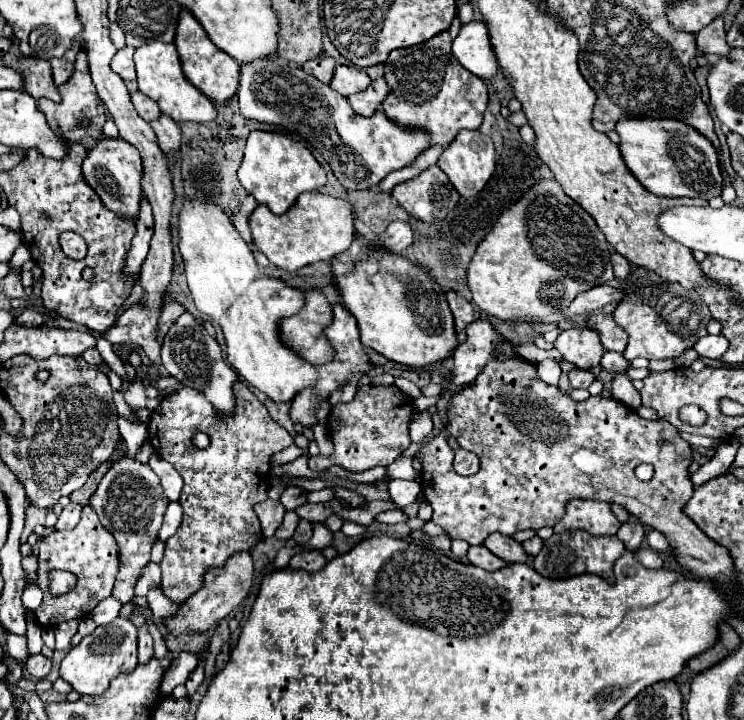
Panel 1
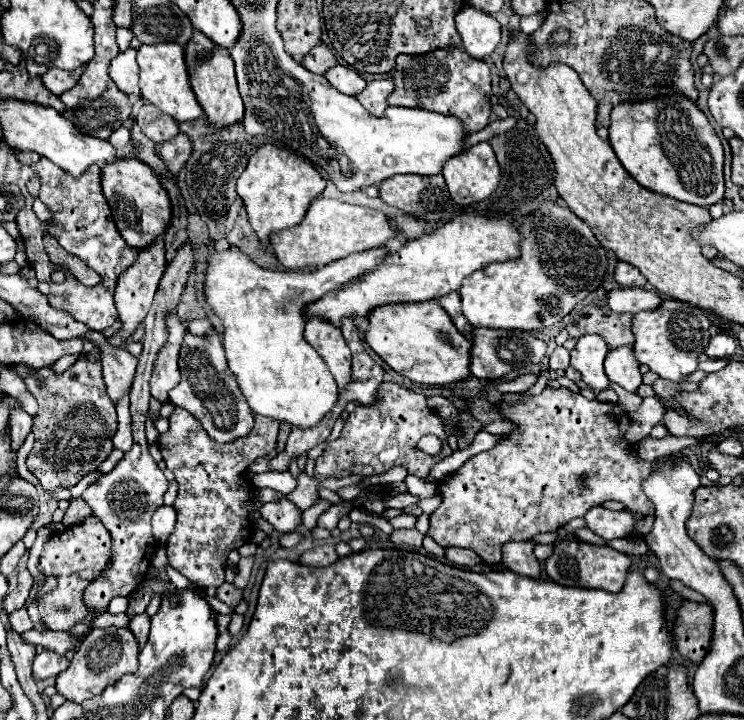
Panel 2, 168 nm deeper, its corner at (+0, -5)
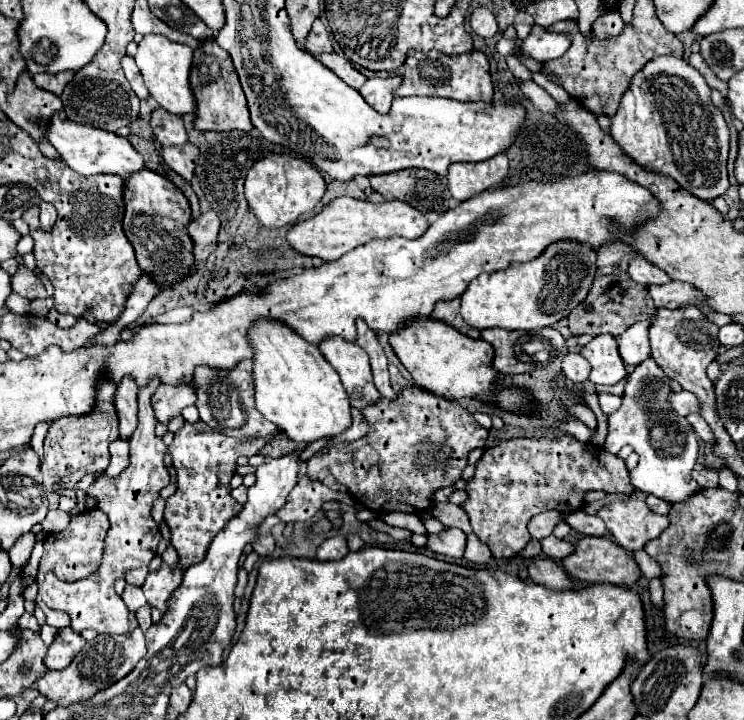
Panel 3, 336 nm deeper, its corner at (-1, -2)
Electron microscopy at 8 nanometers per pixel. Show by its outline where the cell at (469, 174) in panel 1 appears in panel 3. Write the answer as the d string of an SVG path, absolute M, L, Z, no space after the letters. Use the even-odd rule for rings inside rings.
M501 152L495 160L483 160L479 164L451 164L447 174L447 188L459 202L473 198L505 180L509 172L507 156Z

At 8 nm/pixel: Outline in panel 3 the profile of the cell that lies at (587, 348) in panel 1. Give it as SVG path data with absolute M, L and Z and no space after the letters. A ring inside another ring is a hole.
M611 334L595 336L581 348L579 354L591 364L589 380L593 384L613 386L627 374L627 368L617 350L617 340Z

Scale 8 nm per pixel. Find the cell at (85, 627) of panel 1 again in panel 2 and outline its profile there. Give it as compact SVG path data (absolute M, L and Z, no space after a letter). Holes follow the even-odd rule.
M32 629L32 631L26 631L26 633L22 633L20 635L24 641L30 641L30 643L34 643L34 645L42 645L44 649L50 649L50 651L58 651L58 653L66 653L68 649L72 649L74 647L74 641L76 639L72 639L68 633L64 633L64 631L60 631L60 633L56 633L56 631L50 631L50 629L46 629L46 631L36 631L36 629Z

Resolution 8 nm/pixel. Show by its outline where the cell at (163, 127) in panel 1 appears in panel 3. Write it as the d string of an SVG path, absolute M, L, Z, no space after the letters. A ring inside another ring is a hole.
M187 142L183 144L183 148L179 146L167 146L161 150L161 158L165 160L165 164L169 168L173 168L181 178L185 178L187 182L193 178L193 170L199 158L199 150Z

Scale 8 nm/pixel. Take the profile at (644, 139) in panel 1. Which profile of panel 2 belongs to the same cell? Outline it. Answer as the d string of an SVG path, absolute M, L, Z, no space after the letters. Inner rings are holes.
M672 93L616 105L608 141L620 163L642 187L700 207L724 199L724 149L708 117L690 97Z

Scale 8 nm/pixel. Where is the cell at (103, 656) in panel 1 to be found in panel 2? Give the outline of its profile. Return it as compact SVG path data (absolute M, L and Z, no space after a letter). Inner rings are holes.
M108 627L108 629L92 629L80 649L76 651L70 667L56 677L56 691L66 697L66 701L82 703L100 695L108 685L114 685L122 675L134 673L138 669L138 639L130 629Z

